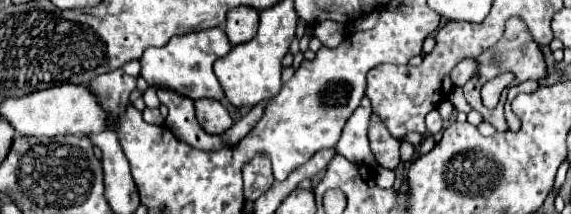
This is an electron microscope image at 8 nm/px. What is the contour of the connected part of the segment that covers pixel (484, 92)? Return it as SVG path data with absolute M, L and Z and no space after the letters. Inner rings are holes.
M499 74L497 78L493 78L493 80L489 80L483 88L481 88L481 98L483 98L483 104L487 106L487 108L495 108L497 106L497 102L499 102L499 96L507 86L511 86L511 82L513 82L513 74Z

